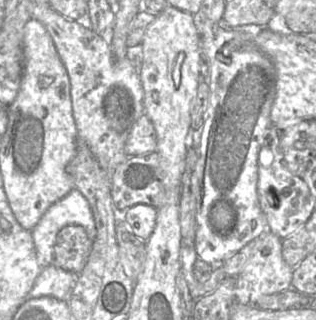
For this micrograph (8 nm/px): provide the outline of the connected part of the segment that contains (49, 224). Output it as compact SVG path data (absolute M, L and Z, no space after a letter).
M76 188L52 204L31 231L37 262L41 268L53 263L57 233L68 225L82 226L90 240L94 240L96 236L90 205Z

